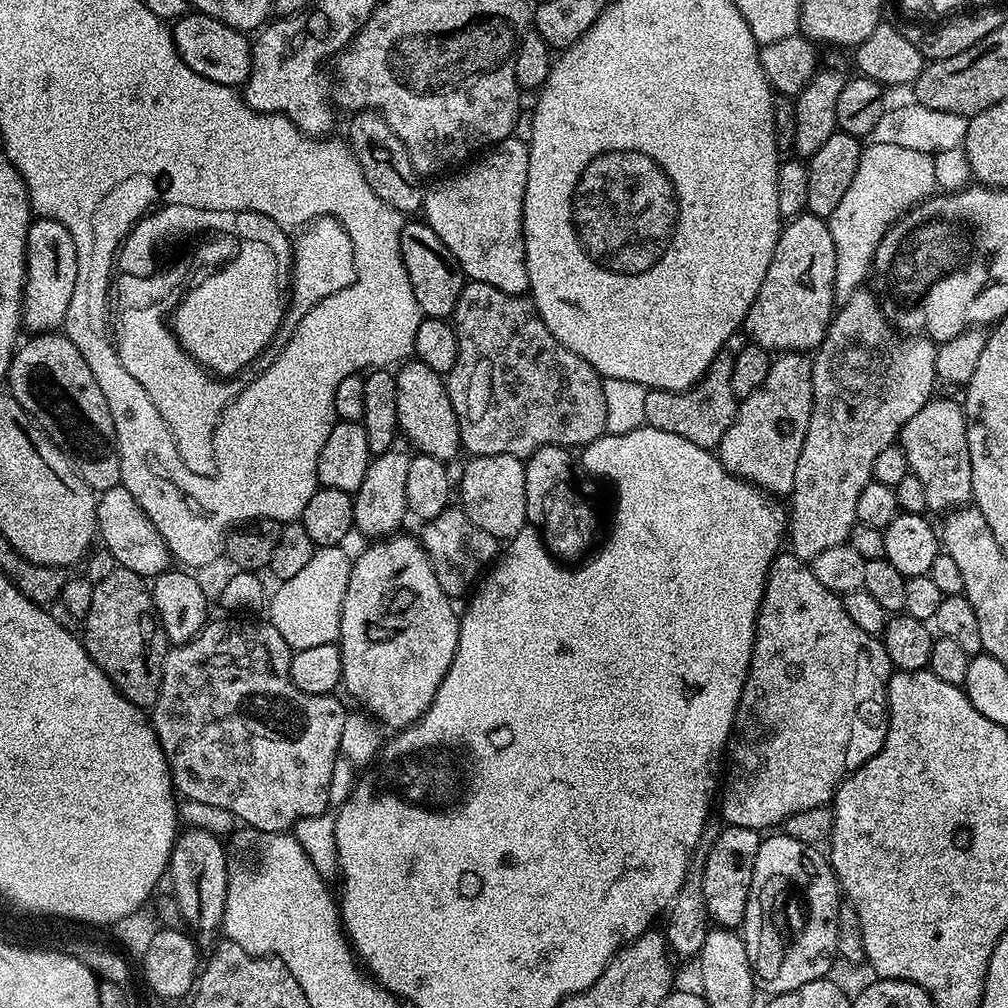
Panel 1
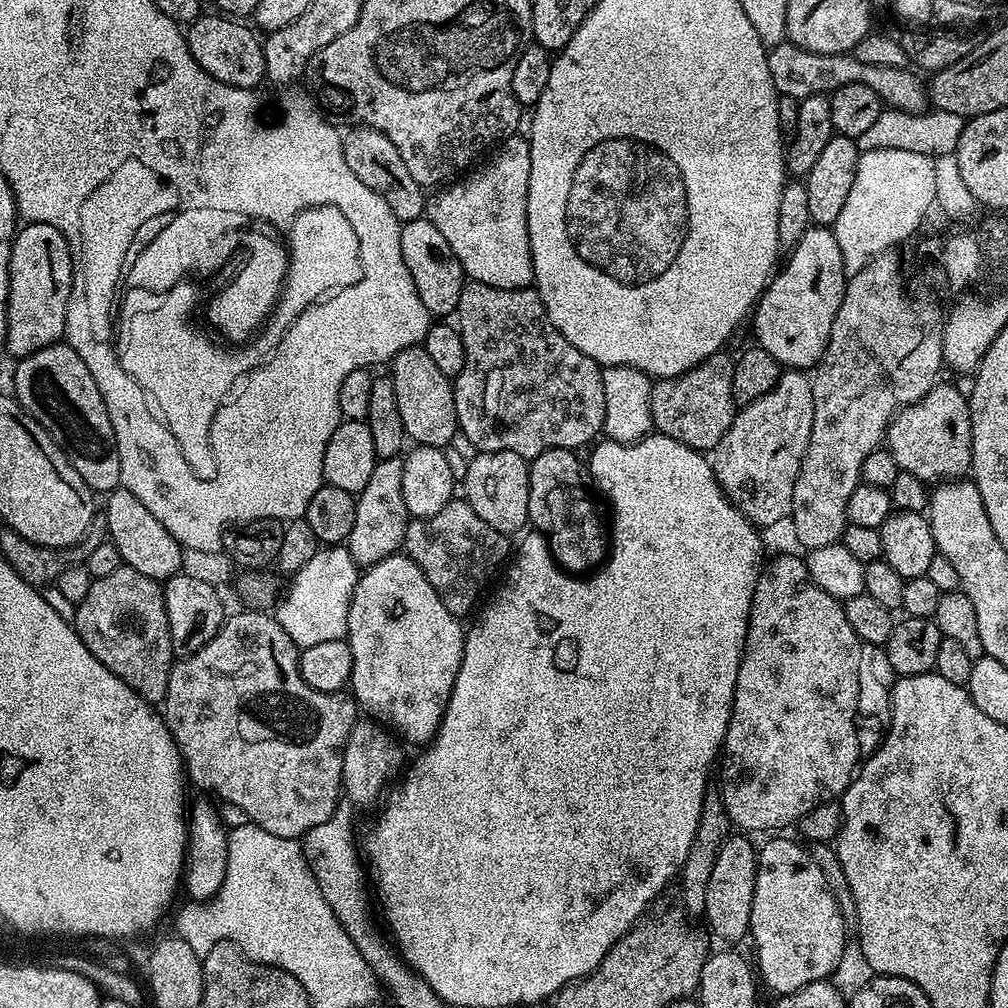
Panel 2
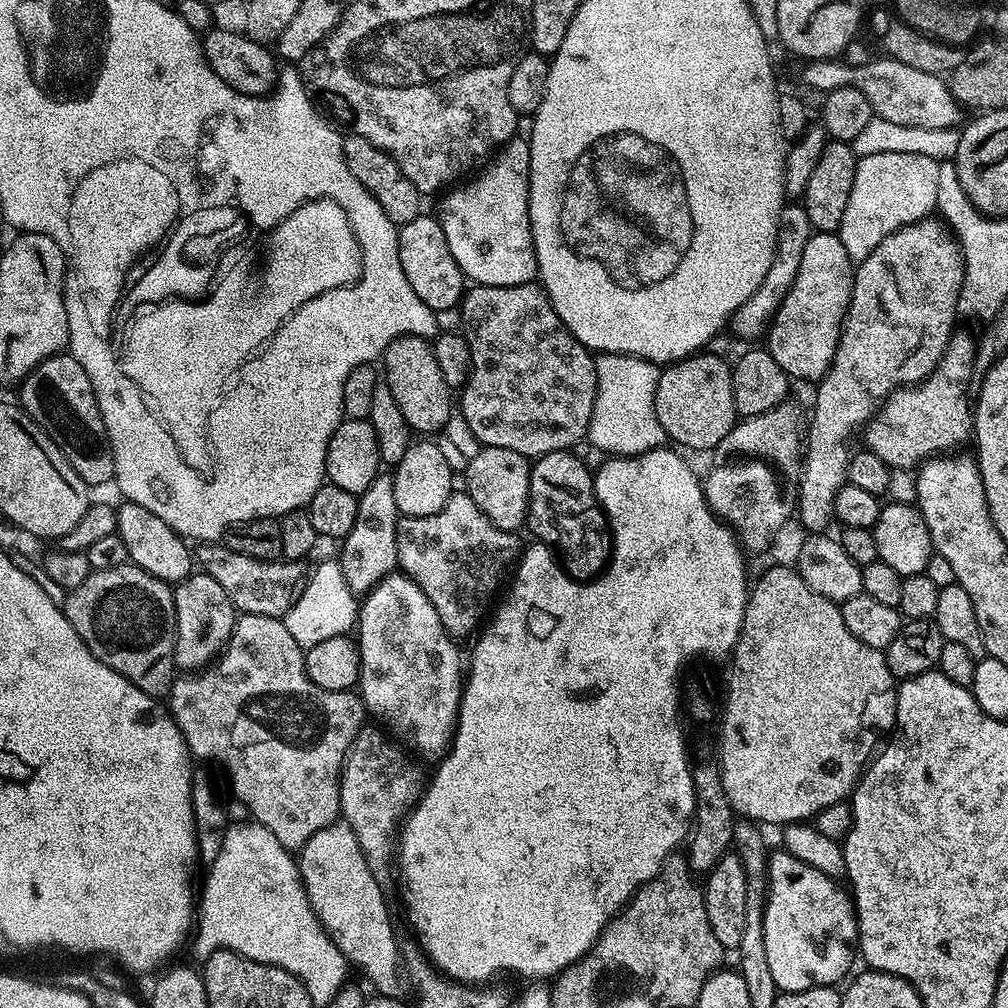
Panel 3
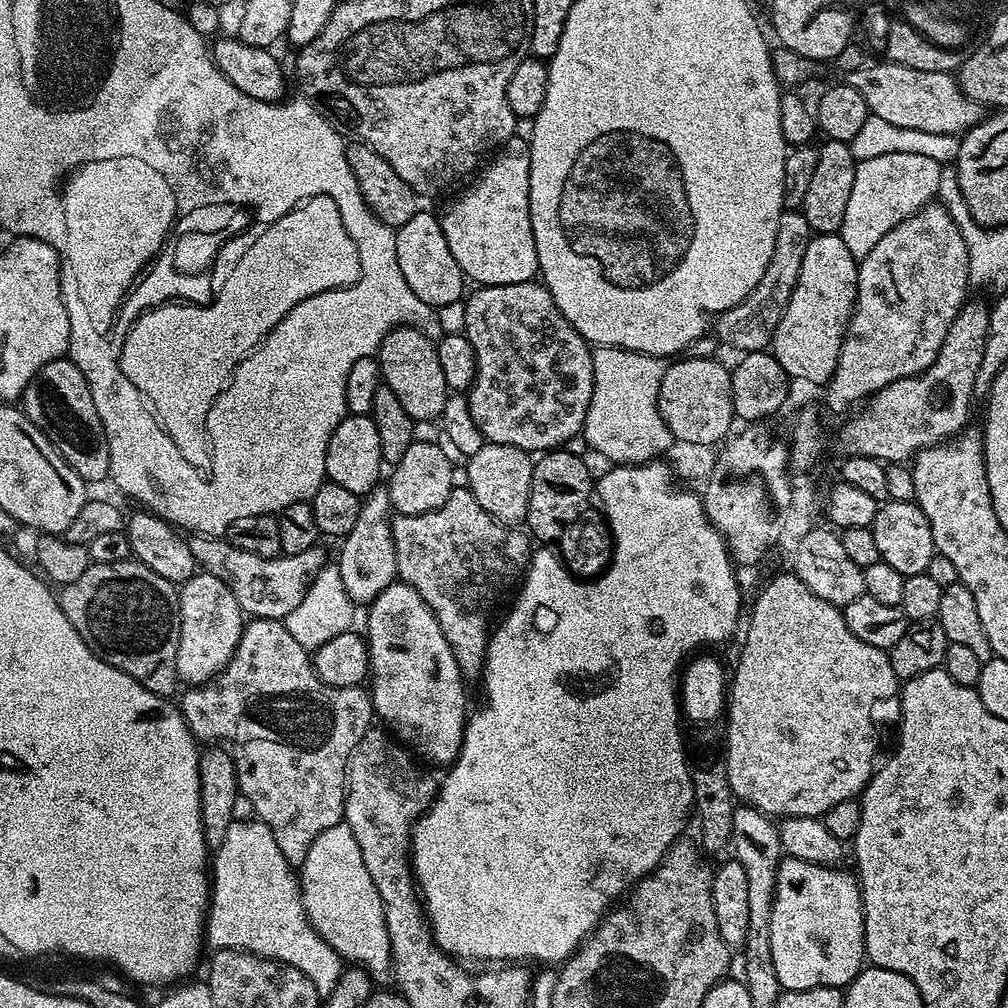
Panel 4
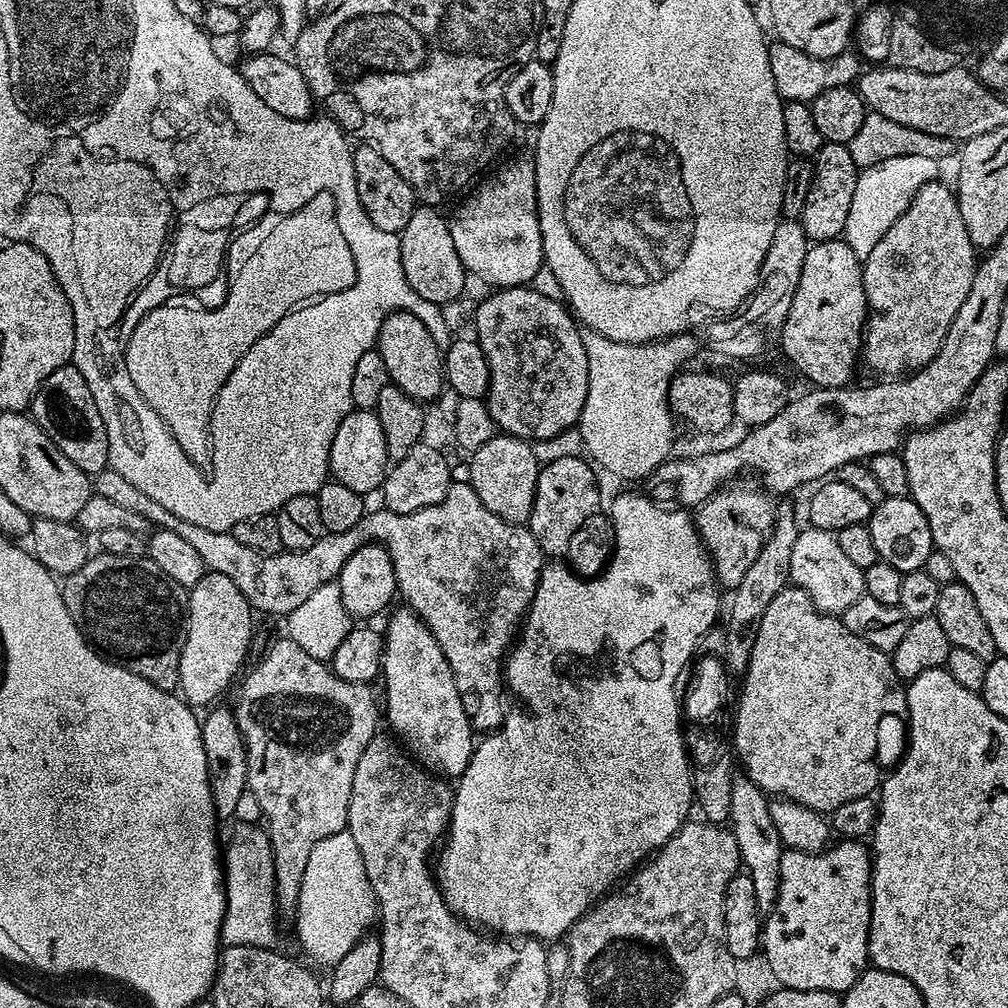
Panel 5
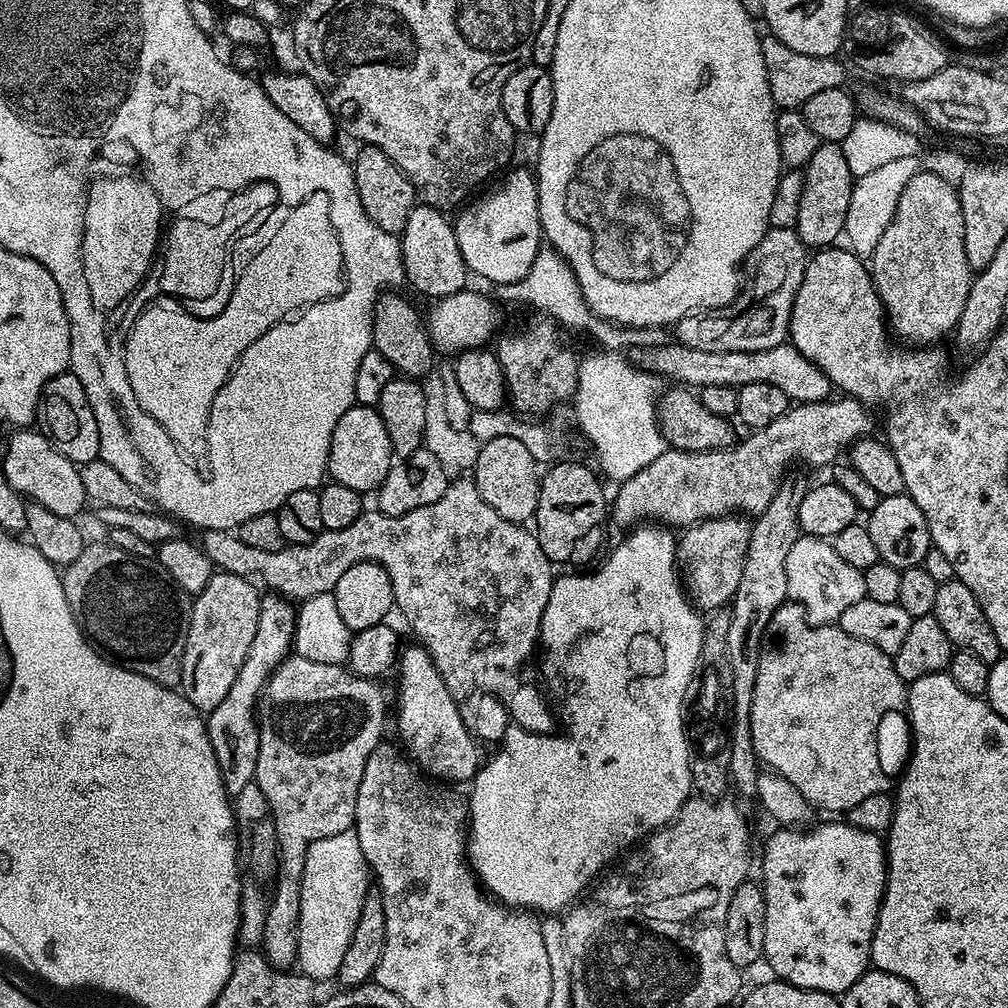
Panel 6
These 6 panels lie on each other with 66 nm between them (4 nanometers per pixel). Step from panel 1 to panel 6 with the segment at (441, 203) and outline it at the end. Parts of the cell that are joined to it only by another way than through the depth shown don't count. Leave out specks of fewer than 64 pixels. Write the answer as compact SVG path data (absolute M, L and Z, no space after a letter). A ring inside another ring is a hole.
M531 167L514 168L503 173L504 181L497 188L489 187L485 196L477 195L454 220L458 250L462 250L469 273L476 275L477 272L482 279L497 286L516 284L526 278L542 247L536 177Z

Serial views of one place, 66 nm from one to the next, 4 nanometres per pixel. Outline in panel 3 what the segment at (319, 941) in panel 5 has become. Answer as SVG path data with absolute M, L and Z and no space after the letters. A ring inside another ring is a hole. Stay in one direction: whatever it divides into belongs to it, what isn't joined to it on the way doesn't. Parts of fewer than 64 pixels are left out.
M337 822L326 826L322 830L318 830L318 834L314 834L314 838L310 838L310 842L306 842L304 847L299 849L298 852L298 863L300 867L301 878L304 882L305 892L309 896L309 902L311 902L314 911L319 917L321 923L324 925L325 931L328 932L348 960L349 965L353 969L361 968L362 971L368 975L368 980L377 989L375 990L379 995L389 996L392 1000L404 1000L407 997L408 992L408 980L404 977L404 972L400 969L400 944L396 941L396 932L392 929L392 916L388 913L388 904L384 901L384 892L380 889L377 873L370 870L370 866L366 862L366 854L362 854L362 846L358 846L358 838L354 834L354 830L349 824L343 822Z

